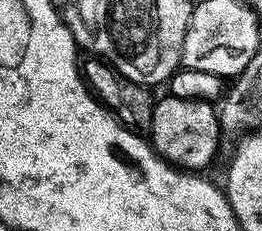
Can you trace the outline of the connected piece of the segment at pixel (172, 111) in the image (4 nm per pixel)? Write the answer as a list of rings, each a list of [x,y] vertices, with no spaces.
[[[171,93],[165,99],[154,102],[154,121],[150,132],[153,151],[172,166],[187,169],[193,173],[203,172],[203,167],[212,163],[220,147],[222,120],[217,108],[206,99],[187,99]]]

